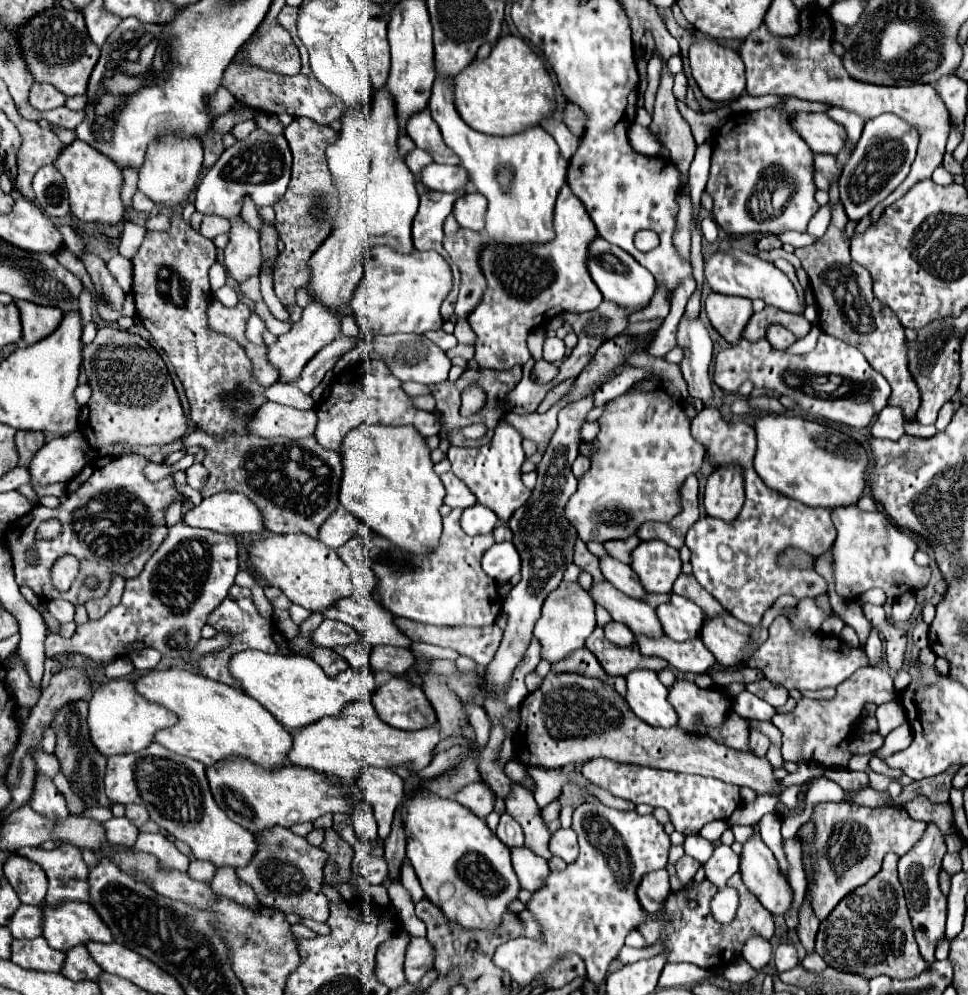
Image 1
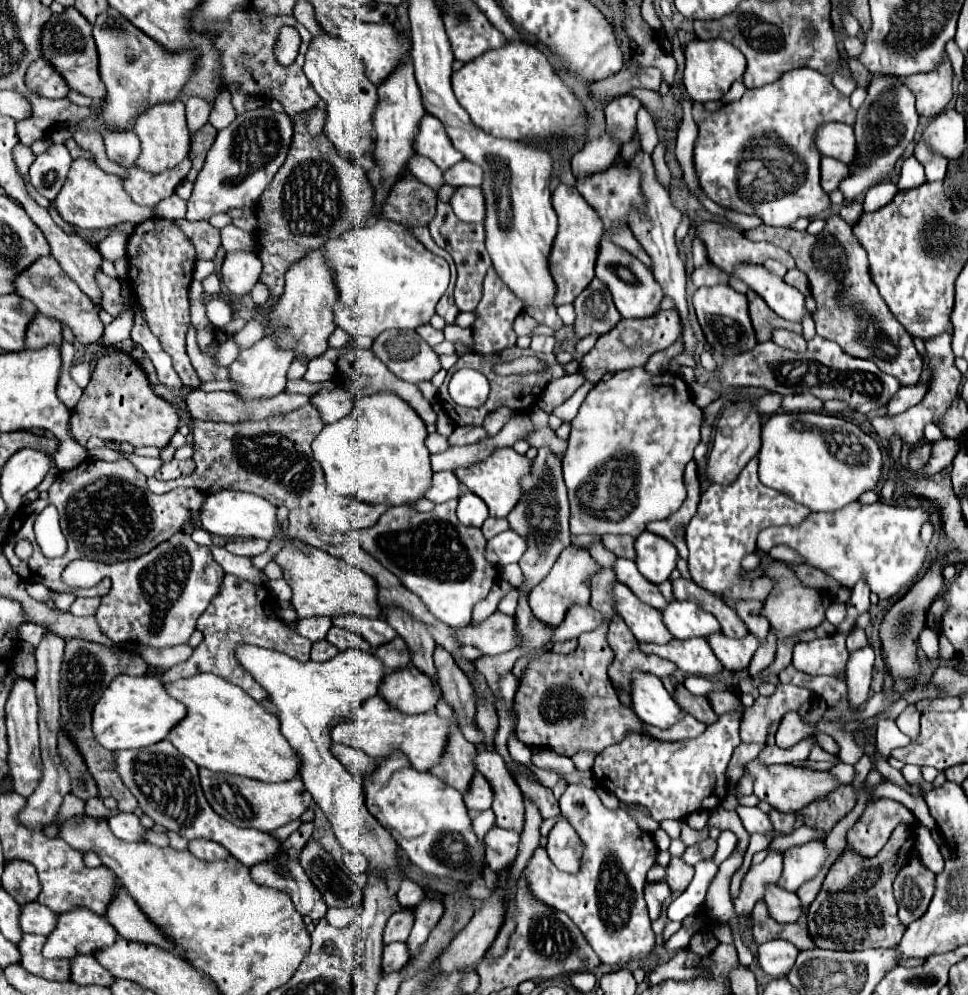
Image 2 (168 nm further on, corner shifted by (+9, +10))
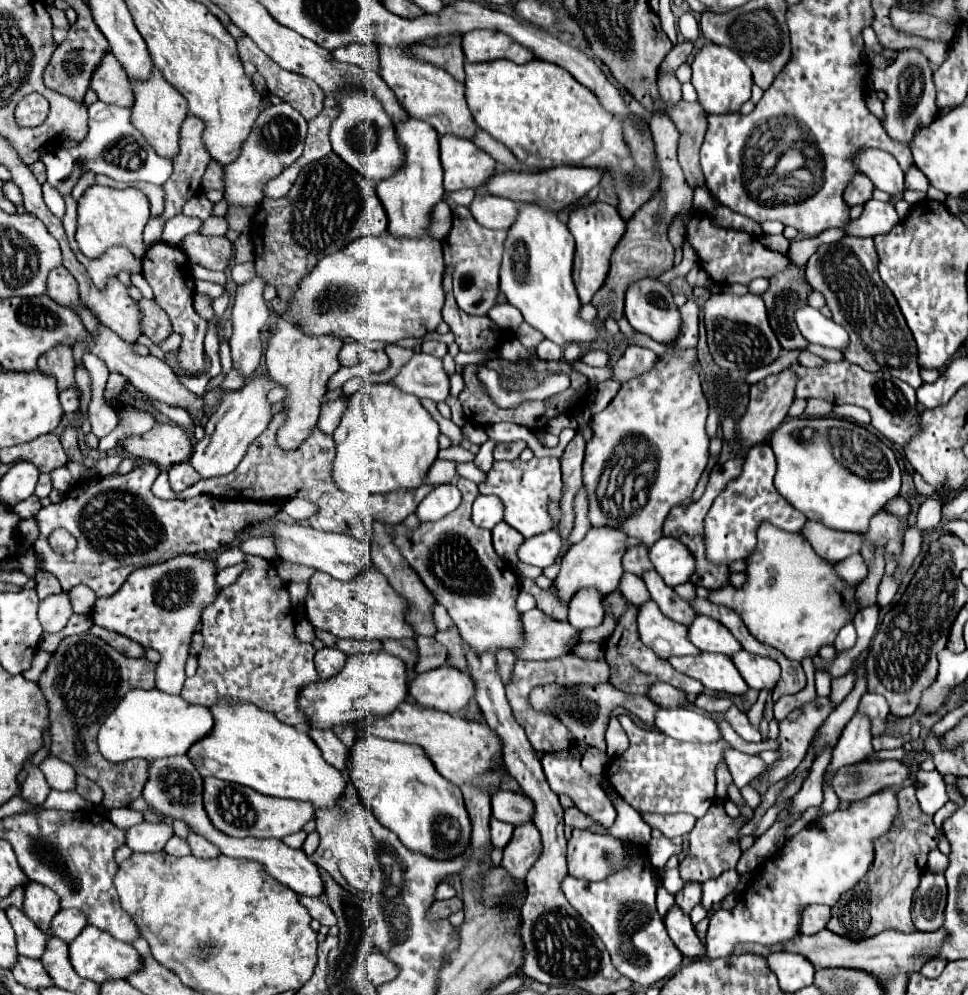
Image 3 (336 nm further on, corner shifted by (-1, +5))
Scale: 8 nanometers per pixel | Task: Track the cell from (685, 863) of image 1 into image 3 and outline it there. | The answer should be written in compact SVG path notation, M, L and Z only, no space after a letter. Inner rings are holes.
M688 882L688 884L684 884L684 888L676 894L676 906L678 906L684 914L690 914L690 910L700 902L700 898L702 898L702 884Z

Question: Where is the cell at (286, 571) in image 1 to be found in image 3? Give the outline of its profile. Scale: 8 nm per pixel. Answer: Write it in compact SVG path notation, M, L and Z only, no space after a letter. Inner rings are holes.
M368 570L356 580L340 582L324 572L316 572L310 578L310 590L306 596L306 616L314 628L326 630L336 638L372 640L380 642L384 638L416 638L412 626L406 622L408 602L402 598L378 570Z

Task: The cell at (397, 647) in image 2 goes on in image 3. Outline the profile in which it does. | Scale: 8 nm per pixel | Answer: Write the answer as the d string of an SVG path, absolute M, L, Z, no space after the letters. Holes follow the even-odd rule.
M418 636L416 638L418 642L418 664L416 664L416 672L428 672L428 670L434 670L434 668L440 668L446 664L446 658L448 658L448 652L444 648L444 644L440 644L436 638L430 638L430 636Z

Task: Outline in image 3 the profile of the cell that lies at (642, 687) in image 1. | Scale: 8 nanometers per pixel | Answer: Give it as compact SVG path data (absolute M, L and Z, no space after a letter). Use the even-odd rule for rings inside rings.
M660 708L656 714L656 728L680 742L716 742L722 740L718 724L698 710Z

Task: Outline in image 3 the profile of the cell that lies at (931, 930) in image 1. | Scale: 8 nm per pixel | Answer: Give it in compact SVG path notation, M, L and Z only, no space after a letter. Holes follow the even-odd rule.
M926 870L920 878L920 886L914 894L914 904L912 904L912 922L916 930L932 932L942 926L946 894L948 890L944 876Z

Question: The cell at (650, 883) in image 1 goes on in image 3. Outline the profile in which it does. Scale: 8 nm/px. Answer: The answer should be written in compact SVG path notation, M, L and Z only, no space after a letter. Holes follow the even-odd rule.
M672 906L664 924L666 924L666 930L668 930L672 942L688 960L698 960L698 958L706 956L706 946L696 936L690 918L684 916L684 912L678 906Z

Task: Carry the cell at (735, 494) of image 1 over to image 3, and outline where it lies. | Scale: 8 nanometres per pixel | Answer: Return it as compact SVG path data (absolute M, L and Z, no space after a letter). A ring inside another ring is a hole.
M782 370L780 374L768 376L768 378L764 378L764 380L750 386L750 404L748 404L744 416L738 422L740 424L742 446L754 446L754 444L764 442L768 438L768 434L784 422L784 418L788 414L788 408L796 398L794 396L796 380L798 380L798 376L792 370Z

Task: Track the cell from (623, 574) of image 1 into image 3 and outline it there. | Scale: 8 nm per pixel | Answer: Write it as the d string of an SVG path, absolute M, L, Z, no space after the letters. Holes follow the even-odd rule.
M656 570L644 572L642 580L646 582L652 600L660 606L660 610L662 610L668 618L672 618L672 620L688 626L688 624L698 616L698 612L690 606L690 602L682 600L682 598L674 592L674 588L666 586L666 582L660 578L660 574L658 574Z

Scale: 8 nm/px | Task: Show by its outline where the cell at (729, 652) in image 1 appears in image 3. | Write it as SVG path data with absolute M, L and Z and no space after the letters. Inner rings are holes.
M742 650L740 654L736 654L736 658L732 658L732 662L752 690L774 690L780 680L780 666L776 660L754 656Z

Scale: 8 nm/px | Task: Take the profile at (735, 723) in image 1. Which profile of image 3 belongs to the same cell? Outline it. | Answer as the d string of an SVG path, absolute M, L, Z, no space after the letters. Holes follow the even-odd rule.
M656 682L648 688L648 698L658 704L660 708L678 708L686 698L684 692L676 690L674 686L668 686L666 682Z

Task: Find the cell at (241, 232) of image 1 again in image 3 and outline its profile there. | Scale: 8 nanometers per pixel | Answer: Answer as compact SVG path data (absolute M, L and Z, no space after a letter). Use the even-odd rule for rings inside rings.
M258 276L252 282L248 282L246 286L240 286L238 294L236 294L234 310L232 310L232 320L234 320L234 334L230 338L232 366L244 378L250 378L254 374L254 370L258 368L258 364L260 364L260 358L262 358L260 328L268 326L268 320L270 320L270 312L268 312L268 306L264 302L264 298L262 298L262 290L264 290L264 282Z

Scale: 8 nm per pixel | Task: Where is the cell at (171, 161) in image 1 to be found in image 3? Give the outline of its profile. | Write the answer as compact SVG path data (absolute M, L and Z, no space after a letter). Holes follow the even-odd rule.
M154 66L152 74L142 80L136 82L134 86L134 96L136 102L132 106L132 124L142 132L142 136L146 138L146 142L160 154L166 158L174 158L176 150L178 150L178 134L180 134L180 122L184 122L186 118L186 108L188 104L184 102L184 96L178 94L176 88L172 88L166 78L162 76L162 72Z

